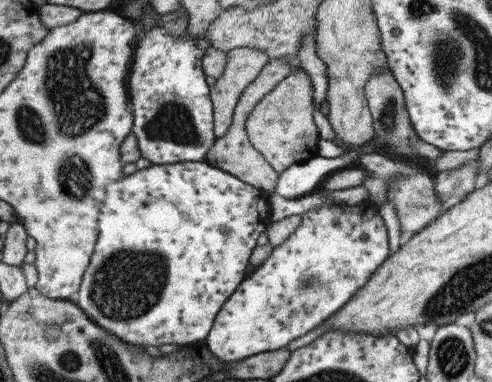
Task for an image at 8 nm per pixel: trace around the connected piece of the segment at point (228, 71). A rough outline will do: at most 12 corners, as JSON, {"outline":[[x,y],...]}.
{"outline":[[256,48],[226,53],[209,89],[213,132],[228,129],[242,90],[268,62]]}

